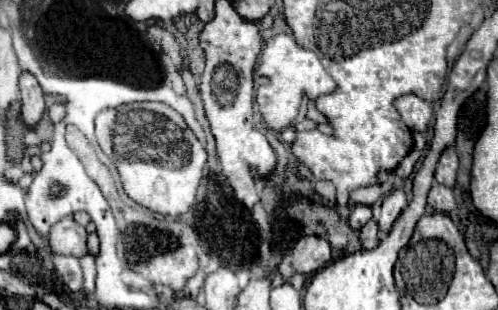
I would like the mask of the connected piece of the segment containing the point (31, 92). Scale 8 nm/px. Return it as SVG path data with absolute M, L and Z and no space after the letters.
M27 72L21 74L19 86L21 86L21 98L23 98L23 108L21 108L23 122L25 122L25 126L29 130L35 130L37 124L45 116L45 96L43 96L43 90L41 90L39 82L31 74L27 74Z

